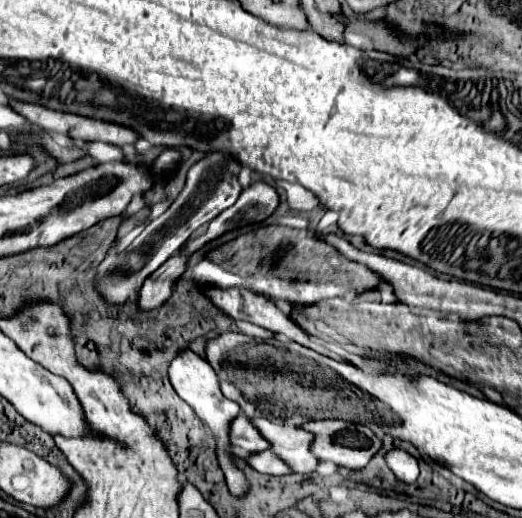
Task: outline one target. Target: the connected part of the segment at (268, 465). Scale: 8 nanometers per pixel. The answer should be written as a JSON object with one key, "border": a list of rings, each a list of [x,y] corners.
{"border":[[[270,450],[250,454],[250,456],[246,458],[246,462],[248,462],[254,470],[258,470],[258,472],[262,472],[262,474],[282,476],[282,474],[290,474],[290,472],[292,472],[278,456],[276,456],[274,452],[270,452]]]}

